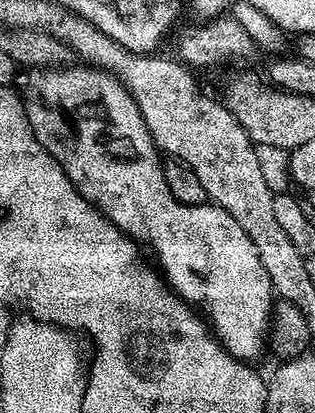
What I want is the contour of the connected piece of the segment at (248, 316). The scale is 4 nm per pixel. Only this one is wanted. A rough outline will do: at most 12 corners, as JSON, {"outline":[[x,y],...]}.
{"outline":[[26,70],[21,104],[78,193],[157,254],[236,359],[275,292],[212,201],[180,203],[131,93]]}

